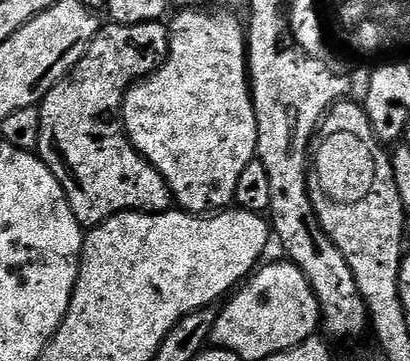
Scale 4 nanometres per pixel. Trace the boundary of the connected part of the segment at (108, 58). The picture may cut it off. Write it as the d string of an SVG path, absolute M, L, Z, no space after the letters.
M156 20L144 22L143 24L115 24L110 22L107 25L107 28L106 25L99 27L98 32L94 35L93 42L90 44L90 49L84 54L82 61L71 72L67 72L62 81L56 86L52 86L52 90L42 100L40 105L42 125L40 126L40 142L36 149L37 155L50 167L56 179L62 183L68 202L72 206L72 214L78 219L79 224L83 226L103 224L109 216L116 216L119 212L165 212L172 204L170 187L166 185L164 178L159 172L130 145L130 140L126 137L125 132L122 130L122 125L119 123L119 113L122 111L122 98L124 93L130 88L130 85L137 84L143 76L148 76L151 72L155 72L166 61L166 55L170 49L170 29L165 23Z

